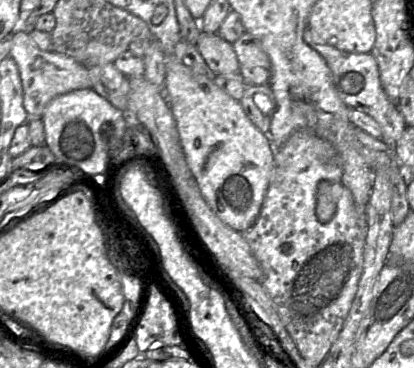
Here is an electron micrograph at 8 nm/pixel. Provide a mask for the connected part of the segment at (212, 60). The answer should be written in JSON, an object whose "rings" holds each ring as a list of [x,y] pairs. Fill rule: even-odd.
{"rings":[[[200,32],[196,46],[213,75],[239,73],[233,45],[218,33]]]}

